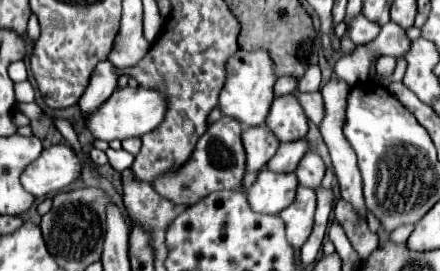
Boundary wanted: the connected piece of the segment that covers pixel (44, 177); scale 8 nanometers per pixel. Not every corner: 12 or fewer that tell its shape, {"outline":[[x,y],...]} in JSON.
{"outline":[[53,144],[25,168],[21,184],[35,198],[81,176],[67,144]]}

